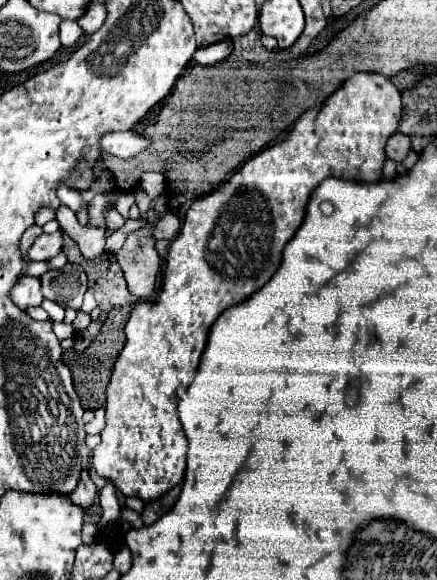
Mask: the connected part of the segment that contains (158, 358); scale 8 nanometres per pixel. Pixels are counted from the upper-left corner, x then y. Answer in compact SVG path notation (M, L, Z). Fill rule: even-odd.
M356 72L324 104L304 112L282 144L254 154L216 190L190 204L182 230L168 250L160 294L154 306L134 306L126 324L126 344L106 388L106 428L100 432L102 442L92 450L92 466L100 476L110 478L124 496L138 496L148 502L182 482L188 442L176 414L176 388L192 382L210 326L224 308L246 300L272 278L282 262L284 246L302 224L312 190L324 178L338 176L366 182L382 178L384 146L390 132L398 130L400 114L400 90L390 78L378 72Z

